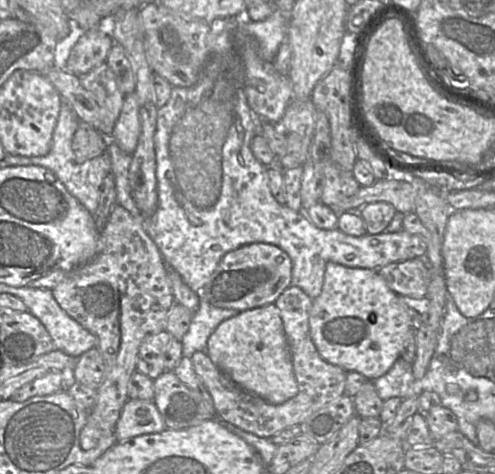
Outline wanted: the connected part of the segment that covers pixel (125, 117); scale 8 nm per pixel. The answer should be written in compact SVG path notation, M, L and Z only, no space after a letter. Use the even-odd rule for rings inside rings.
M135 92L126 95L110 139L127 154L135 151L141 133L138 98Z

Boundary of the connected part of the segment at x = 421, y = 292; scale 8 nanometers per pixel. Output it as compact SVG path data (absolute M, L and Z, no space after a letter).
M424 258L390 263L380 268L378 273L398 296L415 299L427 296L429 265Z

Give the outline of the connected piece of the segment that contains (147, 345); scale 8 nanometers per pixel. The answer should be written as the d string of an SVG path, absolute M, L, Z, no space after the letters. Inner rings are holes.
M166 330L145 338L139 348L136 372L152 380L162 375L166 371L166 351L173 339Z

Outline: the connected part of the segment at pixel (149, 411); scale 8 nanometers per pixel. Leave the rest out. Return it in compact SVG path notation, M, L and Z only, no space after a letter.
M129 399L115 426L117 442L164 431L165 424L153 400Z

